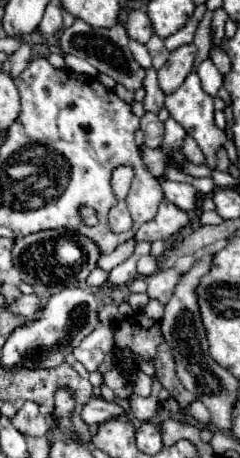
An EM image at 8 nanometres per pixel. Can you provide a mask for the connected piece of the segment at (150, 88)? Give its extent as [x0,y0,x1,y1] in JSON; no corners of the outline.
[144,68,164,114]

